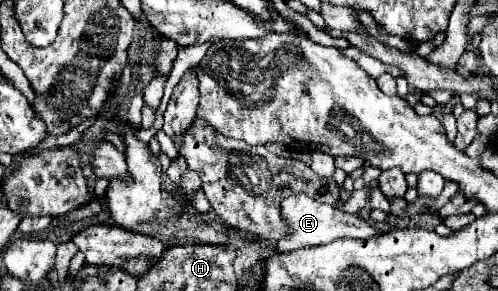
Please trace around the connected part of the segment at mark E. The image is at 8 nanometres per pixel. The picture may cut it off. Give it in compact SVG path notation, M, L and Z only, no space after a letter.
M298 193L298 195L290 195L286 199L282 199L280 203L280 215L288 227L288 235L284 239L277 242L277 249L280 251L296 251L308 245L326 245L332 243L334 239L368 239L374 235L380 235L366 219L358 217L358 215L350 215L344 213L332 205L326 203L318 203L318 201L310 201L308 195Z

